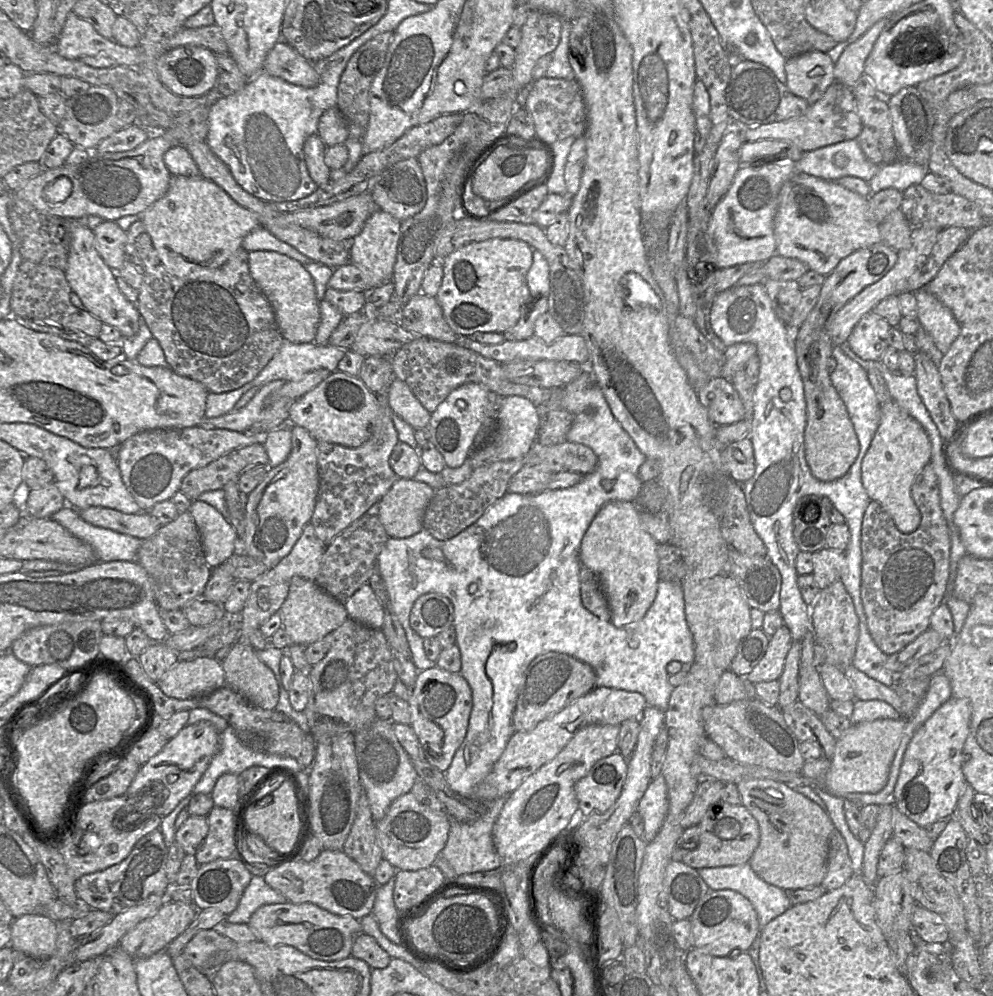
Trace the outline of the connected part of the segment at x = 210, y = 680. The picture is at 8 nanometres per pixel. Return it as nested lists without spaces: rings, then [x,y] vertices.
[[[214,657],[177,661],[157,682],[168,697],[190,699],[208,695],[225,686],[221,662]]]

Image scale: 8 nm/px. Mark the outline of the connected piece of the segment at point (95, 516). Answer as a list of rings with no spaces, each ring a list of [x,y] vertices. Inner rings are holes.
[[[91,506],[79,511],[86,522],[101,528],[130,535],[141,540],[150,538],[161,527],[148,511],[127,514],[115,509]]]

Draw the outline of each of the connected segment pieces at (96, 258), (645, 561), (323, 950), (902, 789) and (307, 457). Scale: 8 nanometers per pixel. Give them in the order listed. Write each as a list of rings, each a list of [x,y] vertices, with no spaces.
[[[82,220],[70,222],[70,248],[64,273],[71,290],[78,295],[88,312],[102,323],[116,327],[124,338],[137,334],[141,314],[136,304],[130,302],[119,289],[117,273],[104,262],[96,248],[93,230]]]
[[[630,501],[606,503],[585,532],[580,545],[580,564],[599,578],[614,626],[622,628],[641,620],[651,606],[660,581],[657,545],[643,528],[638,507]]]
[[[291,902],[267,904],[259,907],[250,917],[249,927],[256,933],[257,940],[269,946],[292,946],[307,956],[321,961],[336,961],[351,956],[354,939],[362,933],[360,920],[352,916],[340,916],[324,910],[313,903]]]
[[[951,697],[915,731],[908,744],[894,788],[892,802],[903,814],[921,827],[953,816],[959,797],[967,783],[962,766],[963,749],[970,730],[971,714],[968,699]]]
[[[293,425],[290,430],[292,449],[288,458],[280,465],[270,467],[265,478],[247,495],[245,531],[243,536],[238,538],[237,552],[261,561],[268,569],[274,568],[290,553],[304,526],[311,520],[318,496],[319,475],[316,454],[318,441],[301,426]]]

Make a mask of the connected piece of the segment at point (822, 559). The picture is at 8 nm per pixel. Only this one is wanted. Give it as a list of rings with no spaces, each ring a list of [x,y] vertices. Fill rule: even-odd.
[[[824,547],[813,553],[812,575],[820,590],[841,579],[846,561],[844,552]]]

